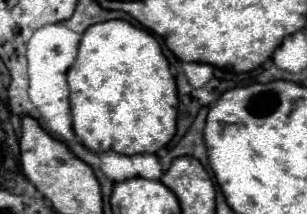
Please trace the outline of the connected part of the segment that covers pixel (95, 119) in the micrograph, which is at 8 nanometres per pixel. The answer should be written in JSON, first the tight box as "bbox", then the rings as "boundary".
{"bbox":[68,20,178,154],"boundary":[[[126,20],[98,22],[82,34],[78,58],[68,70],[68,86],[74,132],[92,152],[100,154],[106,150],[116,150],[120,154],[154,154],[166,146],[176,132],[178,90],[170,72],[170,64],[162,54],[162,46],[148,30],[138,28]]]}

